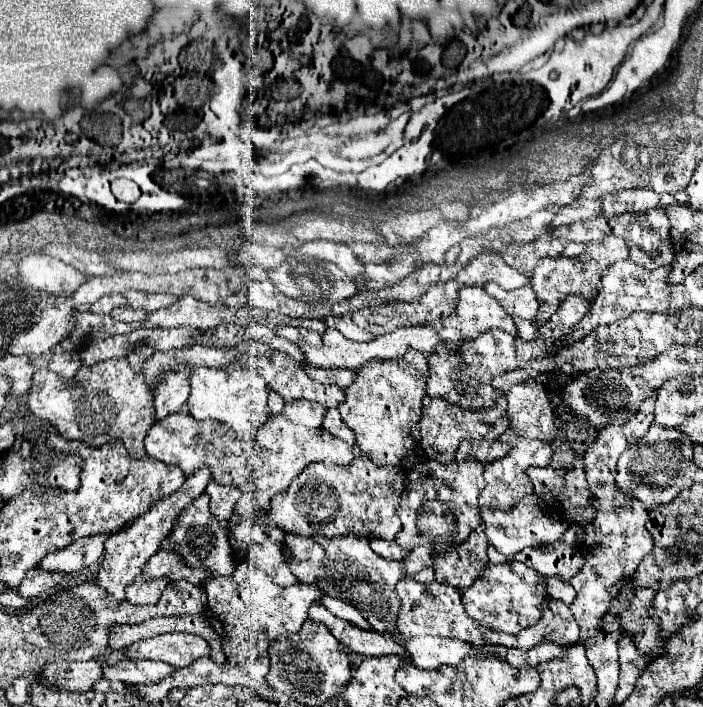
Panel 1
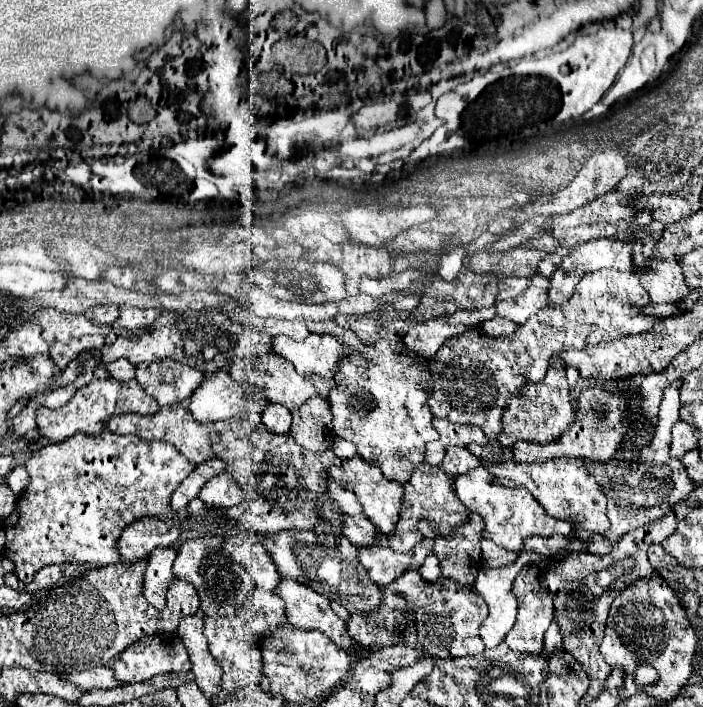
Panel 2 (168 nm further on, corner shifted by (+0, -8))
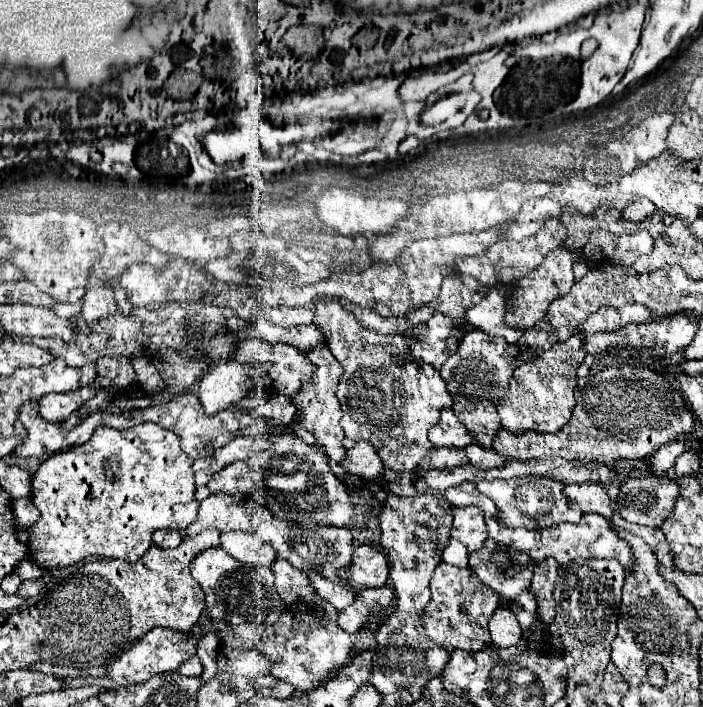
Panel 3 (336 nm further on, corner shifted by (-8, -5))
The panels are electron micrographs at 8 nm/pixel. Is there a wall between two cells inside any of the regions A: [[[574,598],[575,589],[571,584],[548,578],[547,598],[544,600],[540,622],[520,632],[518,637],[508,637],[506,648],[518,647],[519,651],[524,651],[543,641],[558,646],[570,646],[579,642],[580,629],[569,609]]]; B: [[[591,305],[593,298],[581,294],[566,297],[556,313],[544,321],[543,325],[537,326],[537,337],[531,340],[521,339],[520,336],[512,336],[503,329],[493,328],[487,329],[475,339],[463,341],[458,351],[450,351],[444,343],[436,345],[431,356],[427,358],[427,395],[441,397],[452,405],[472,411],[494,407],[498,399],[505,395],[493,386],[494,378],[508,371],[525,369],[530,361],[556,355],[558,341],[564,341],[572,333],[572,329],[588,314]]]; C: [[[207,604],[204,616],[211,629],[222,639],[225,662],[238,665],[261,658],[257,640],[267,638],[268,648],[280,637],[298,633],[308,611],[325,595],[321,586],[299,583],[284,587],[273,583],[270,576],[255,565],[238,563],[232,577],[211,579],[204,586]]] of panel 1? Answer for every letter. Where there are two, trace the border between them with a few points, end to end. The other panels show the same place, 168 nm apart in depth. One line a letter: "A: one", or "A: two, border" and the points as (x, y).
A: two, border (547, 598), (562, 600), (568, 606)
B: one
C: one

